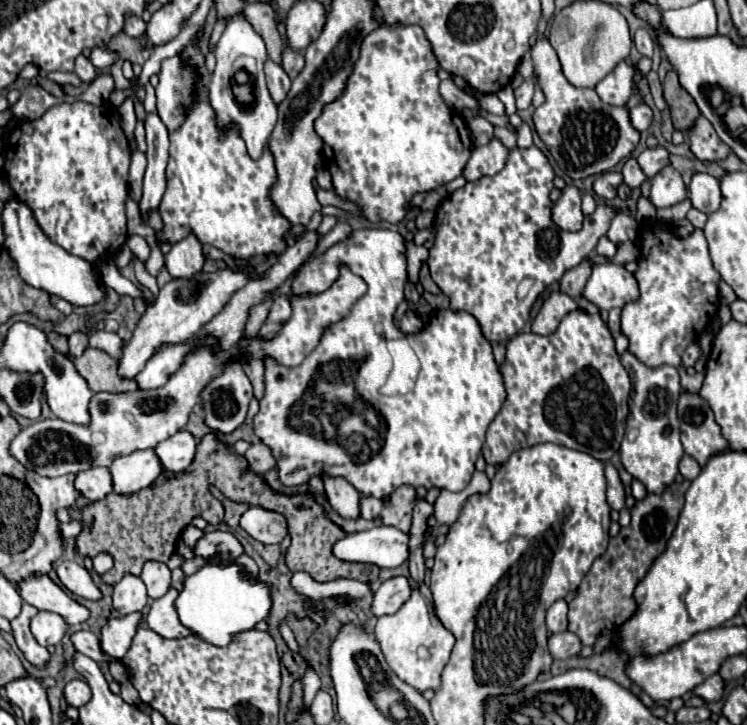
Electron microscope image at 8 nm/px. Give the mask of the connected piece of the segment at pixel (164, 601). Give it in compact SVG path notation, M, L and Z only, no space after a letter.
M170 588L162 598L152 602L150 612L146 616L148 626L164 638L182 638L190 634L190 630L180 622L176 606L174 606L178 594L180 592L176 588Z

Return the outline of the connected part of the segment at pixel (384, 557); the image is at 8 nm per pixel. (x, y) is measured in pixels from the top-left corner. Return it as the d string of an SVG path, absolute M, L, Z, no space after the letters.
M376 526L372 530L354 532L342 540L338 540L334 544L334 556L340 560L346 560L346 562L370 562L370 564L376 564L380 568L396 568L396 566L404 564L410 556L408 542L410 542L408 532L402 532L394 526Z

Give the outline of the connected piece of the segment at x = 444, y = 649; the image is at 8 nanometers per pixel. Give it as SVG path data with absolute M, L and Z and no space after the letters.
M420 584L416 590L412 590L410 600L396 612L388 616L380 616L376 624L376 640L384 652L384 658L388 666L410 686L418 690L438 688L440 686L440 674L444 666L448 664L450 652L456 644L456 638L450 630L442 626L442 622L434 614L434 602L432 592L428 586Z

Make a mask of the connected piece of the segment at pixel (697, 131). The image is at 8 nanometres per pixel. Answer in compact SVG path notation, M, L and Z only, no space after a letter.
M704 116L696 120L696 128L692 128L692 132L688 134L690 134L690 148L700 160L716 162L730 154L730 148L716 136L716 130L712 128L712 124L708 124L708 120L704 120Z

